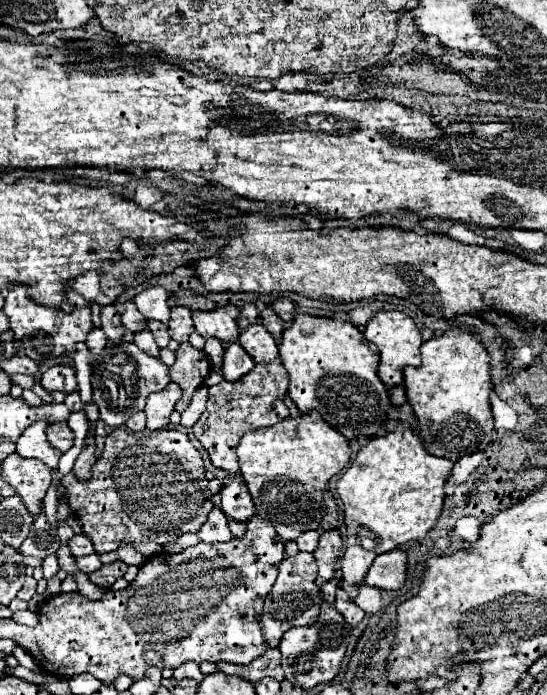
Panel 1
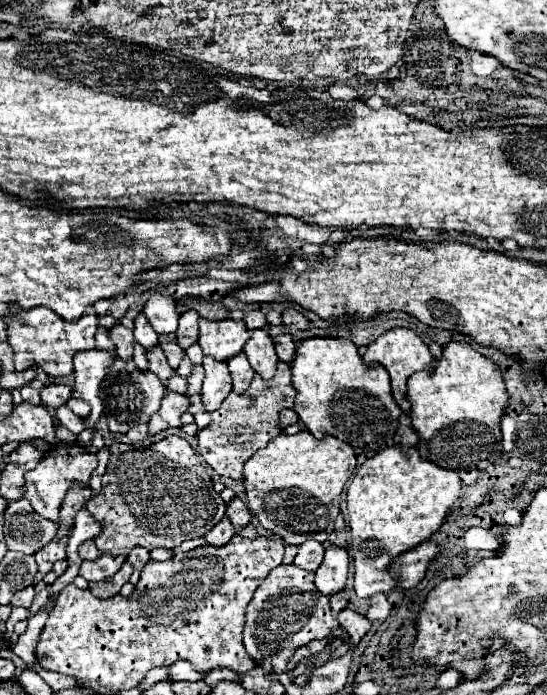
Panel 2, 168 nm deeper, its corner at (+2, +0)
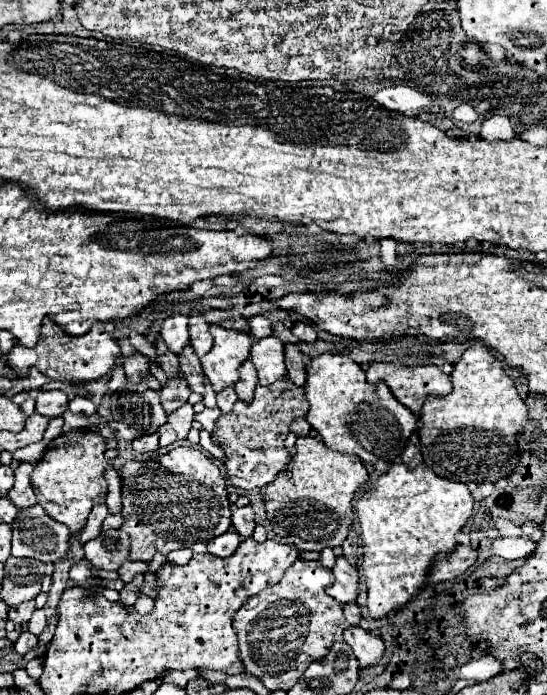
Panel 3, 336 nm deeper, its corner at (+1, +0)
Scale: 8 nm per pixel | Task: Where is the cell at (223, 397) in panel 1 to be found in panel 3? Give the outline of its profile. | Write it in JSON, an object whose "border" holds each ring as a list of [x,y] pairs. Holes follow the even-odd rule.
{"border":[[[289,378],[277,380],[271,386],[257,386],[255,400],[251,404],[237,402],[233,412],[223,414],[217,420],[213,442],[227,454],[227,472],[233,486],[243,490],[263,488],[275,480],[275,476],[289,464],[289,450],[285,448],[285,438],[289,434],[289,424],[295,418],[305,418],[309,406],[305,390],[295,386]]]}

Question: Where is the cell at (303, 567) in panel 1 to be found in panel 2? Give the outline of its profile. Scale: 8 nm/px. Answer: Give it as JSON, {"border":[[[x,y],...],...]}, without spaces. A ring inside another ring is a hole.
{"border":[[[280,564],[258,586],[246,608],[244,646],[252,660],[266,672],[280,674],[286,670],[288,658],[298,646],[326,638],[336,626],[338,620],[332,614],[328,596],[318,594],[314,586],[314,572],[302,570],[296,564]]]}

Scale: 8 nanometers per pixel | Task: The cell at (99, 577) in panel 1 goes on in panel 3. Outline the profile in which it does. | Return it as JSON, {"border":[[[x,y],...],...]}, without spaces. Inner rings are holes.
{"border":[[[139,574],[131,584],[125,584],[125,588],[121,590],[121,602],[123,604],[135,604],[139,594],[141,594],[141,586],[143,586],[143,576]]]}

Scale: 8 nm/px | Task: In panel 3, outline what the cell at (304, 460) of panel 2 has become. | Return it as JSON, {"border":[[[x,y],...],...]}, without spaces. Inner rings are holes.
{"border":[[[297,438],[297,456],[267,488],[265,510],[273,532],[297,550],[337,548],[353,524],[353,502],[367,488],[369,472],[353,454],[331,450],[321,438]]]}

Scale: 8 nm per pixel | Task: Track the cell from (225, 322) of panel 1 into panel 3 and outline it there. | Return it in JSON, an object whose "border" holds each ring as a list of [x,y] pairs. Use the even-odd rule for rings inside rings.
{"border":[[[211,326],[211,336],[215,344],[211,352],[201,358],[201,364],[213,390],[221,392],[239,380],[239,366],[249,358],[253,342],[249,334],[221,326]]]}

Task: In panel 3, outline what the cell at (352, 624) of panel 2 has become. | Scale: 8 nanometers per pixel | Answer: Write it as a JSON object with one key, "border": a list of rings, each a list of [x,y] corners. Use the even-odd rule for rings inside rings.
{"border":[[[361,626],[347,628],[343,632],[343,638],[351,646],[351,650],[357,656],[361,668],[377,664],[381,660],[383,652],[385,652],[383,640],[377,638],[377,636],[373,636],[373,634],[369,634],[369,632],[365,632]]]}

